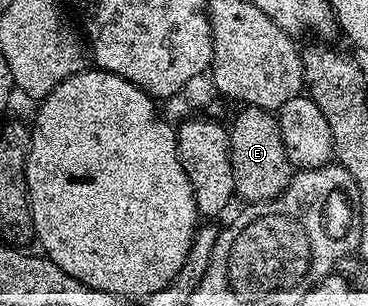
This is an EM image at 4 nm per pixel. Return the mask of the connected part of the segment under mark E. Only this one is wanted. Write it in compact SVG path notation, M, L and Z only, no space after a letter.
M245 106L238 110L241 111L234 116L233 126L228 127L235 194L238 199L241 197L242 203L245 204L268 202L289 187L295 168L287 160L276 113L258 106Z

